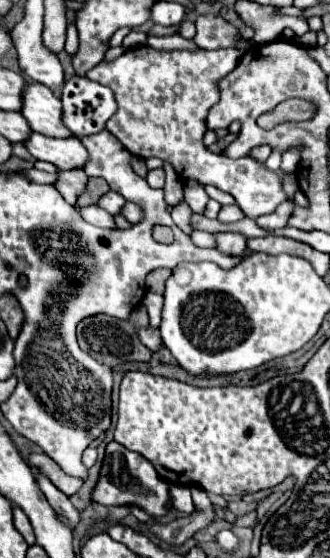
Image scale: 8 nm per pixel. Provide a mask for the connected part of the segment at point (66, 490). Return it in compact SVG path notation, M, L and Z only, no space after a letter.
M31 454L29 456L29 462L31 462L31 466L39 468L67 496L75 494L81 488L81 484L83 484L81 478L75 478L75 476L65 474L61 470L61 466L57 466L57 462L53 462L53 458L49 458L47 454Z

